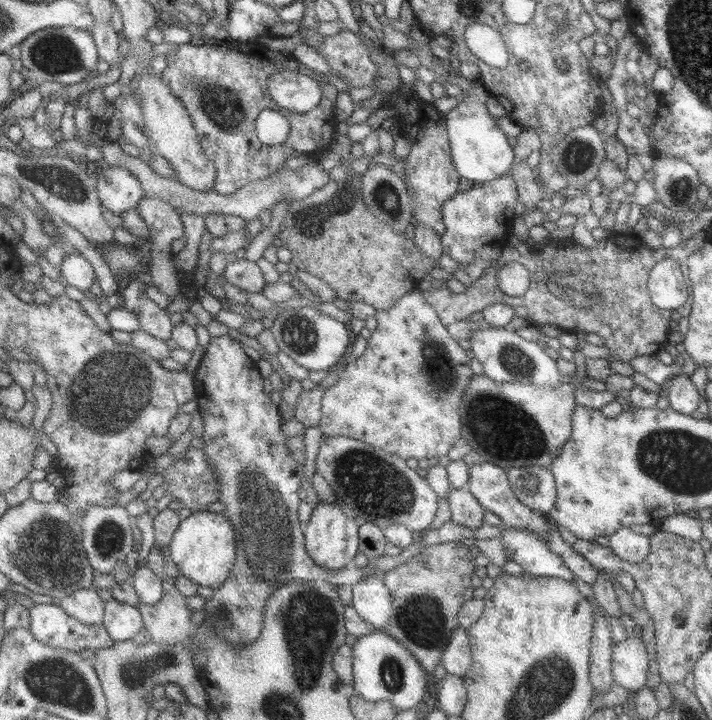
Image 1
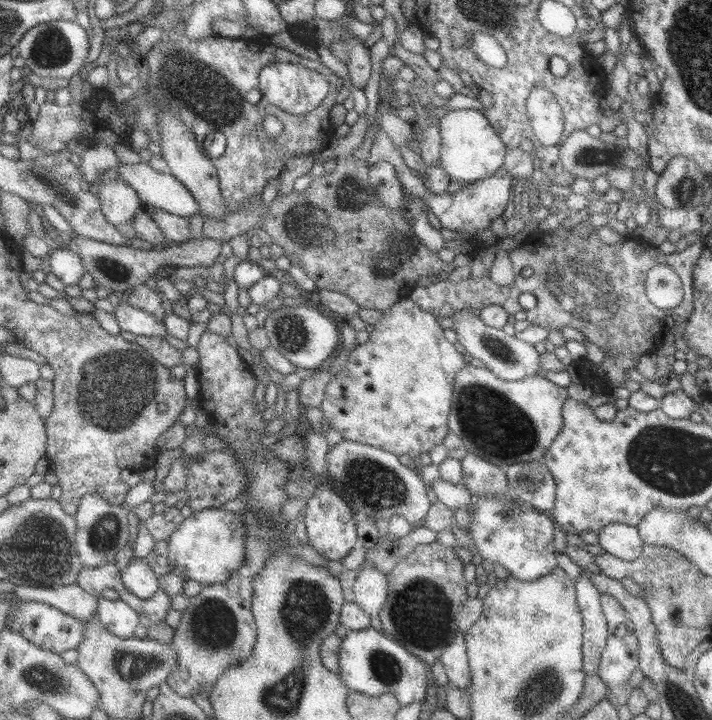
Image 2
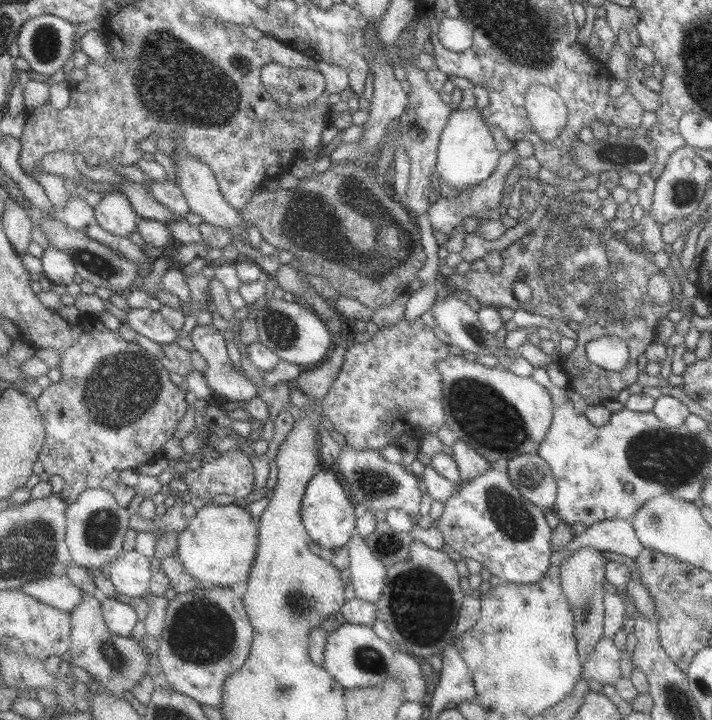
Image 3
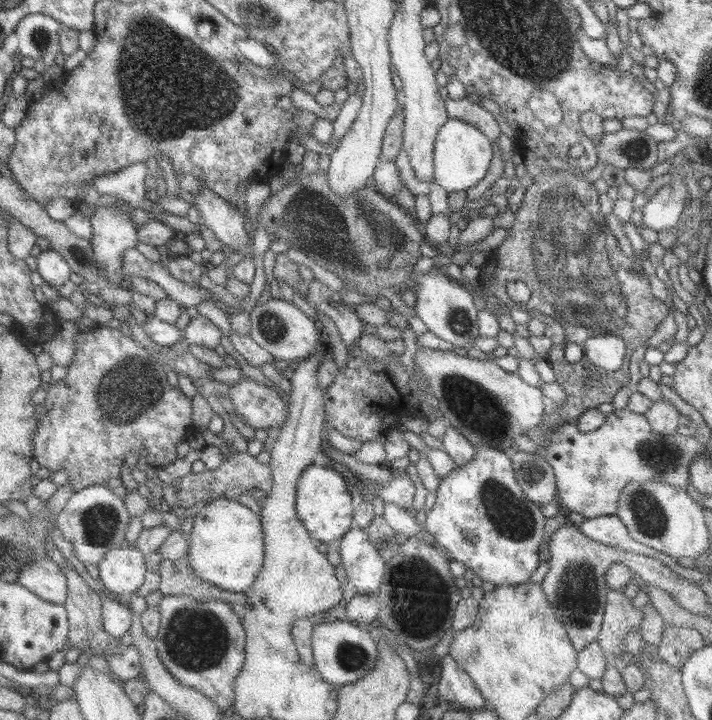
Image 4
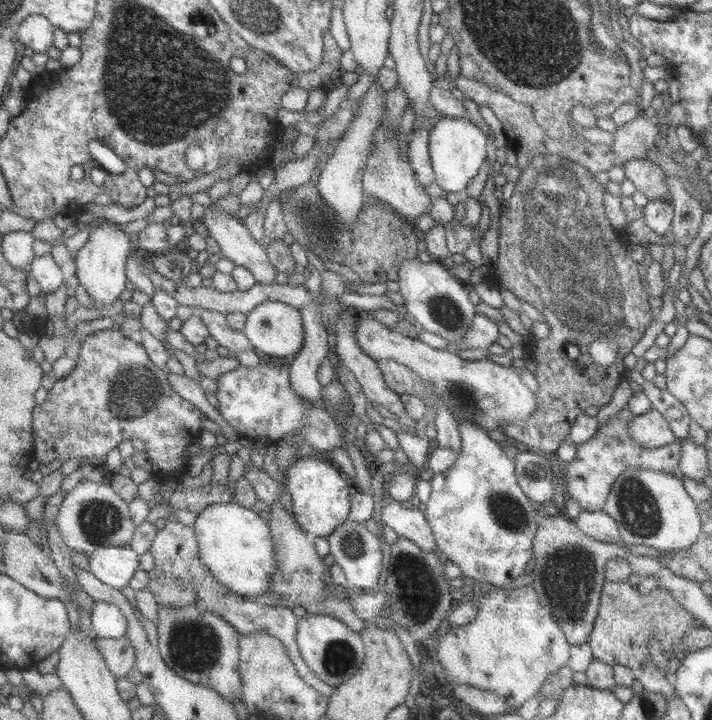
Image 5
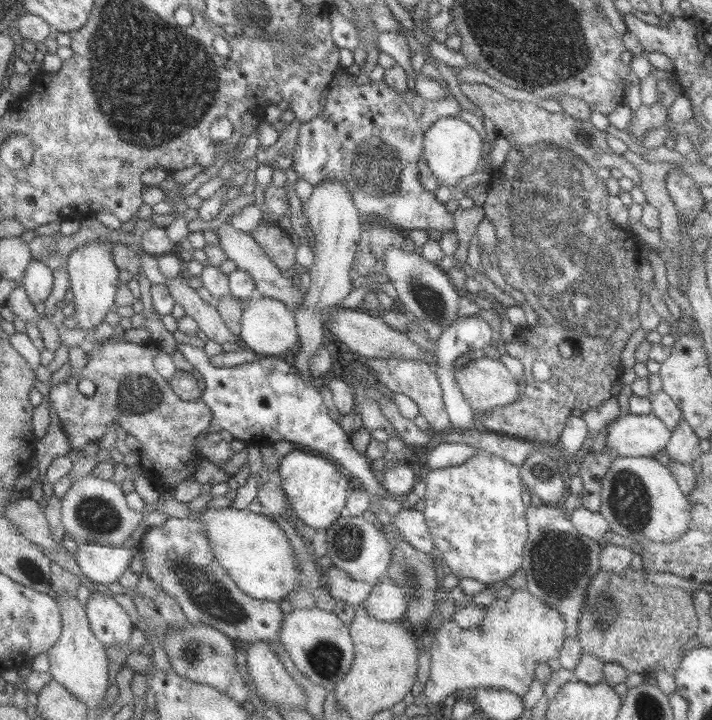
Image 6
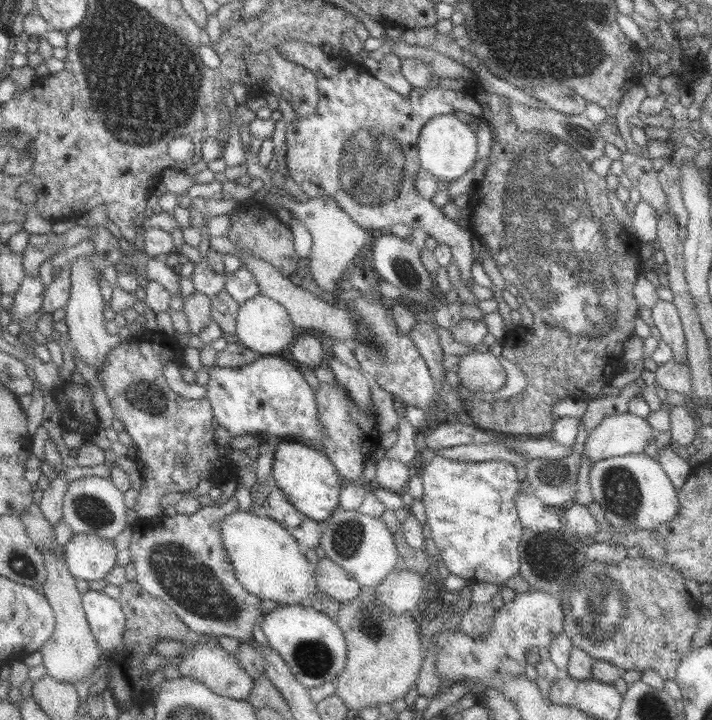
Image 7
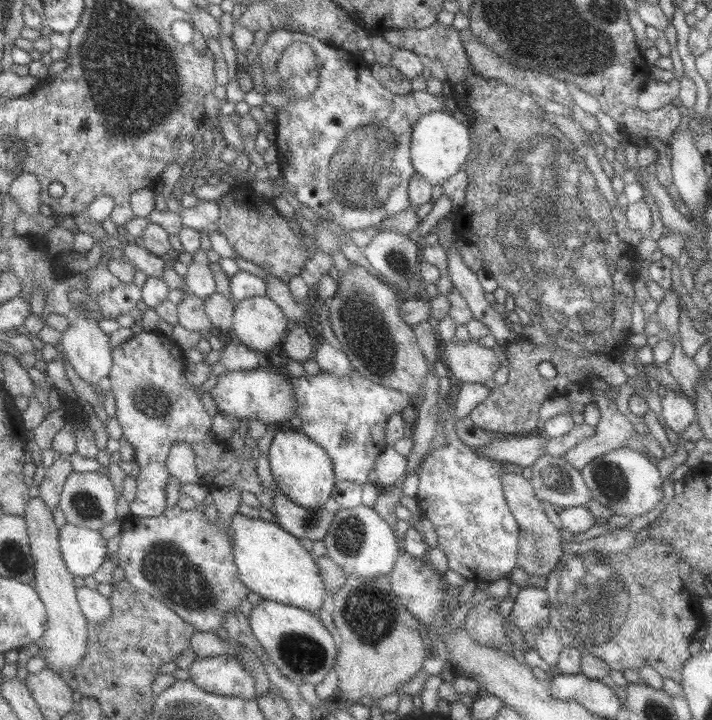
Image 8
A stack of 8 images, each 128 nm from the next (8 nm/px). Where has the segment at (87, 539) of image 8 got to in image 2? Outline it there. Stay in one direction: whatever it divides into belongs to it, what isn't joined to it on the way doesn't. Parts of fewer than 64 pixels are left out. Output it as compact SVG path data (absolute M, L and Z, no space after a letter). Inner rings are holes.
M133 557L122 571L122 579L128 591L147 600L160 590L160 578L153 572L146 559Z

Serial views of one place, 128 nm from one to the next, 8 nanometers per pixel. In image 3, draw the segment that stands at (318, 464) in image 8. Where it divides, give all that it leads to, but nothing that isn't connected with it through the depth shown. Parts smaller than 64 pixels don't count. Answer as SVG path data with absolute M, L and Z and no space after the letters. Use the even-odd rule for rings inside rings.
M318 468L306 483L303 499L299 504L301 524L309 540L317 544L324 554L347 544L354 530L354 506L338 483L339 478L333 471Z

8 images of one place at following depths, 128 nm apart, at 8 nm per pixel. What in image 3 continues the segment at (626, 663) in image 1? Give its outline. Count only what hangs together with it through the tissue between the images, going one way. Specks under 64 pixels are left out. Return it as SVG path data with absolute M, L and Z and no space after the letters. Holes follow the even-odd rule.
M601 638L593 646L593 651L581 663L580 676L595 680L599 684L613 685L621 677L619 669L619 650L609 638Z

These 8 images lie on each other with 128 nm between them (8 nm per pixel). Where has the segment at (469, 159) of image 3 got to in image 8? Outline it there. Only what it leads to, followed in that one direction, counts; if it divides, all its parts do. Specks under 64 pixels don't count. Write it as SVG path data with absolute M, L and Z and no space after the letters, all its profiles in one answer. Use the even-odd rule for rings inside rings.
M446 110L422 114L413 125L410 136L409 162L413 174L417 174L431 186L443 184L445 180L462 169L471 149L467 126L455 120Z

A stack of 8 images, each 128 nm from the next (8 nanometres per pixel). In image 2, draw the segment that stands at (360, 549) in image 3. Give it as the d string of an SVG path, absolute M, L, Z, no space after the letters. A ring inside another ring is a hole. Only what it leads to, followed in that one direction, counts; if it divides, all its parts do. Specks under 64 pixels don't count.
M362 563L352 584L352 601L369 617L371 628L380 631L379 612L387 596L386 575Z

